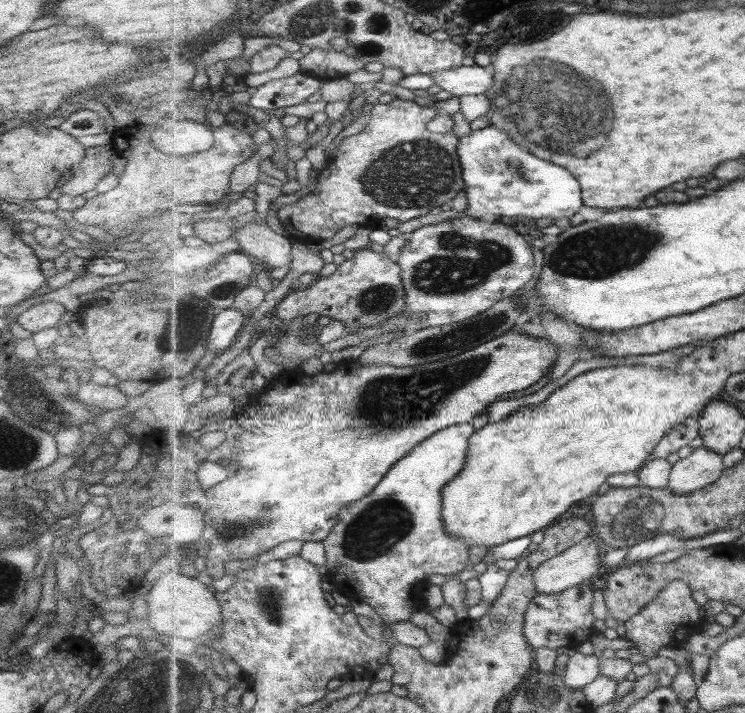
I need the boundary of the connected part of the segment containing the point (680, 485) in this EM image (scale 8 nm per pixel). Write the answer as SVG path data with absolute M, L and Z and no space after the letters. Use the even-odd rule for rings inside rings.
M702 446L695 449L689 457L680 459L673 469L671 486L678 494L685 495L703 489L708 485L718 482L725 474L726 462L724 455L710 447Z

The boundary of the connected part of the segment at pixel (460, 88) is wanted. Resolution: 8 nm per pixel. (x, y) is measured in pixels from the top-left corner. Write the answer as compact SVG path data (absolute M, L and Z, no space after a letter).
M476 64L436 71L432 75L438 86L455 96L484 94L495 81L495 71L491 67Z

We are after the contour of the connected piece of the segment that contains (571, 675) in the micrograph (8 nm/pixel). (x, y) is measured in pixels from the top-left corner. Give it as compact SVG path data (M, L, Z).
M577 652L568 666L565 682L572 688L585 689L602 675L603 658Z

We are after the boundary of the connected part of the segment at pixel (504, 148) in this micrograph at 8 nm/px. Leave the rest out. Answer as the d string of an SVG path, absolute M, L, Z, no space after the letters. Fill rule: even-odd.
M489 125L461 138L459 154L464 167L469 207L466 217L492 220L496 216L526 216L528 219L572 218L582 210L582 184L562 166L524 152L502 128Z

